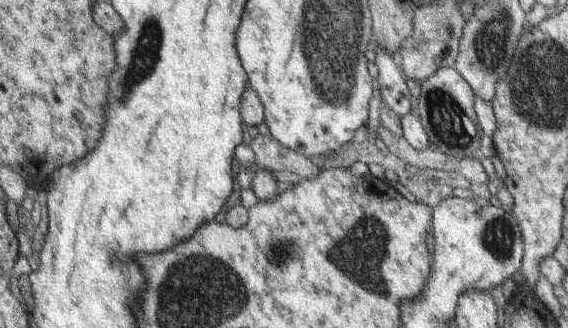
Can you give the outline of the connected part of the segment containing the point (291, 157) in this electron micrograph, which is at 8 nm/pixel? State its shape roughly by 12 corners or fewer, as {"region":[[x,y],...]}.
{"region":[[258,134],[248,146],[258,169],[285,169],[303,180],[319,174],[311,159]]}

